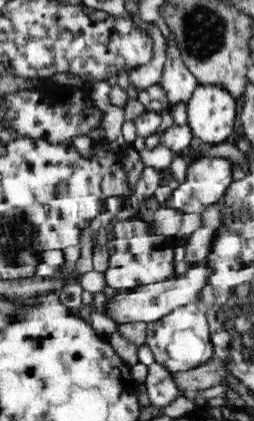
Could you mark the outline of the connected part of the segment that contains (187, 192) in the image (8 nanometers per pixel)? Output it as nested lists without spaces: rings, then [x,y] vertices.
[[[215,155],[198,156],[188,164],[185,182],[171,194],[168,208],[200,214],[218,202],[232,182],[232,161]]]

